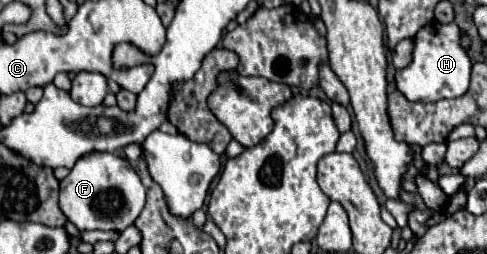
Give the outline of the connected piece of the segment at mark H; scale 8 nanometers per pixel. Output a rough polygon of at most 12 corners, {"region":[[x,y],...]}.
{"region":[[459,27],[415,35],[413,61],[395,73],[409,101],[465,95],[471,63]]}

